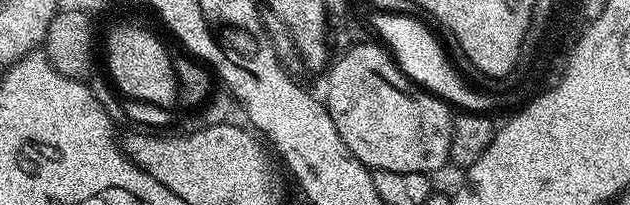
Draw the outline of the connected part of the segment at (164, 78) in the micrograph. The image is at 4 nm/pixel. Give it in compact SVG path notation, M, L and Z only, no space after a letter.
M121 25L109 33L105 41L105 57L109 60L112 84L122 89L126 98L145 100L147 103L172 106L177 100L177 79L173 70L174 58L169 57L165 45L153 33L137 25Z

